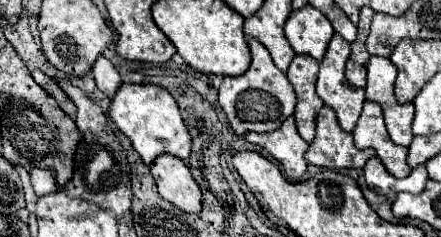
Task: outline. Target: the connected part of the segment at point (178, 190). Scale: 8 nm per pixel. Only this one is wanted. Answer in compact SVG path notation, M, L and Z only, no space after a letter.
M158 156L150 172L156 180L158 192L164 200L178 206L184 212L198 212L202 208L202 194L196 180L190 174L186 162L174 156Z

